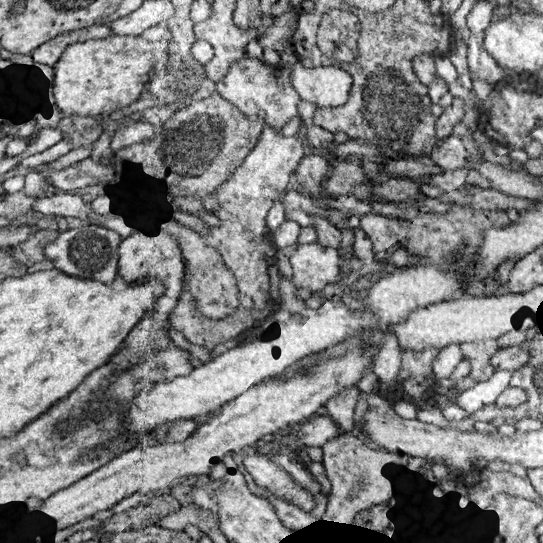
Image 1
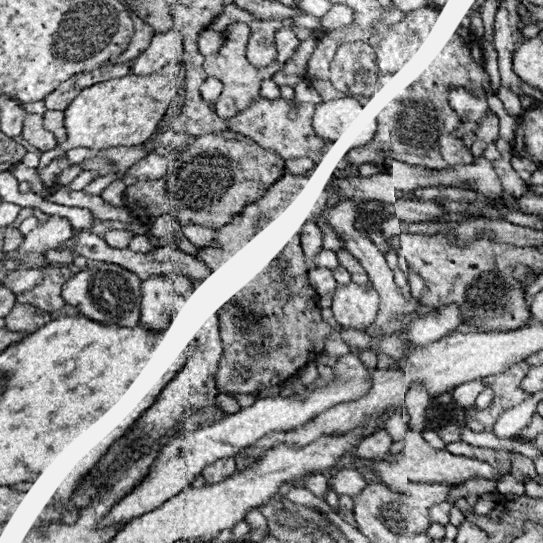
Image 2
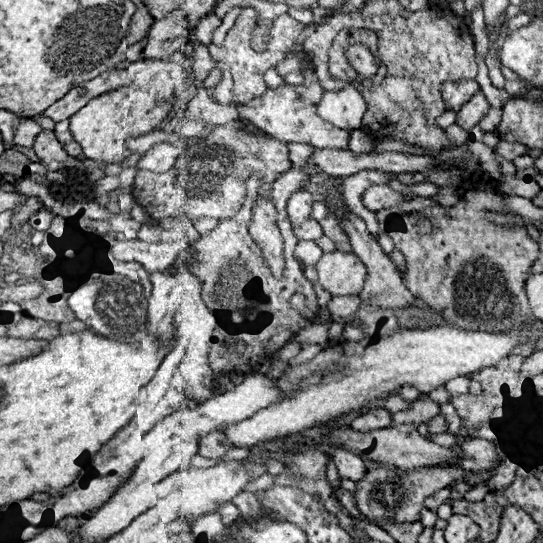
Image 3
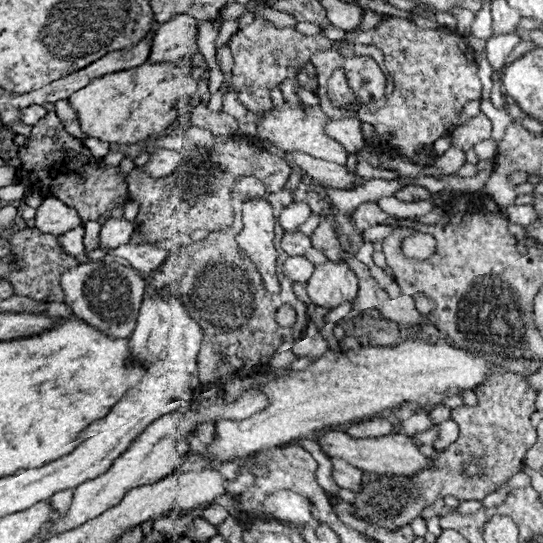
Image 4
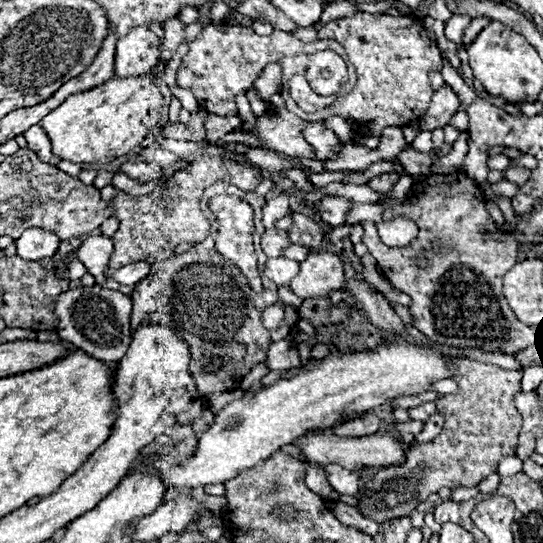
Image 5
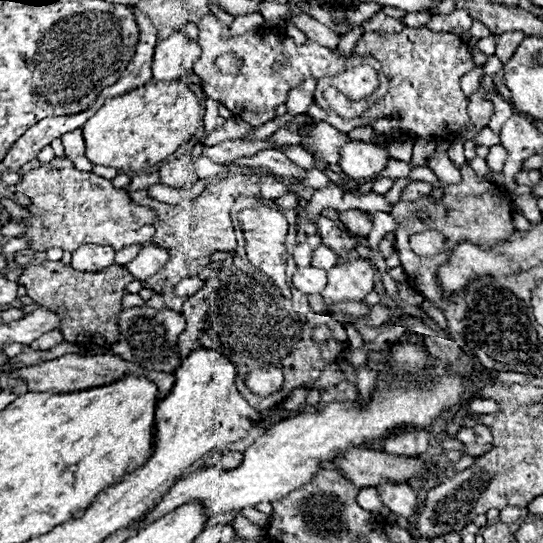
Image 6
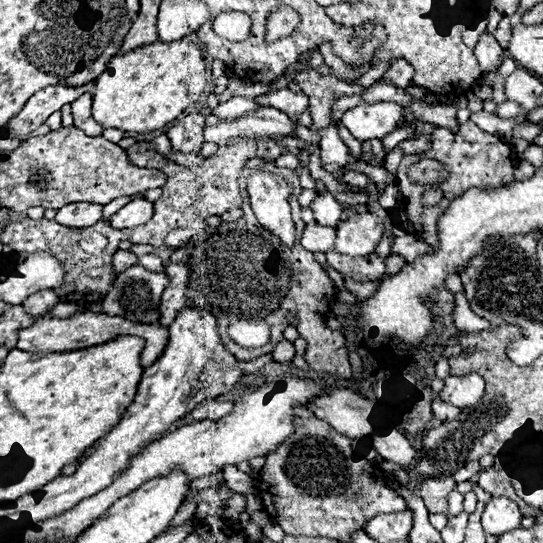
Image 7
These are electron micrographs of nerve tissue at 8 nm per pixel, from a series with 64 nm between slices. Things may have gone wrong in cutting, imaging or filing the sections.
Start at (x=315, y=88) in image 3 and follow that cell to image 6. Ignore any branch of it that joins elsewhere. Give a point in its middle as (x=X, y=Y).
(x=325, y=141)

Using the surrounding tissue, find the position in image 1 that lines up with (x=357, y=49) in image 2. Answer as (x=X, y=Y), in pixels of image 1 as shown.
(x=342, y=17)

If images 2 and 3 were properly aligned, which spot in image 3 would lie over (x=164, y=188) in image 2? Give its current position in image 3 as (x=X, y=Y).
(x=174, y=179)

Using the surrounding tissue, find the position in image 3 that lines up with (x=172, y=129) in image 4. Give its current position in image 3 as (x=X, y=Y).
(x=171, y=122)

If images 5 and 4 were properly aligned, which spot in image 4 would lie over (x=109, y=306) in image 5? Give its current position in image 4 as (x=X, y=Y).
(x=122, y=286)

